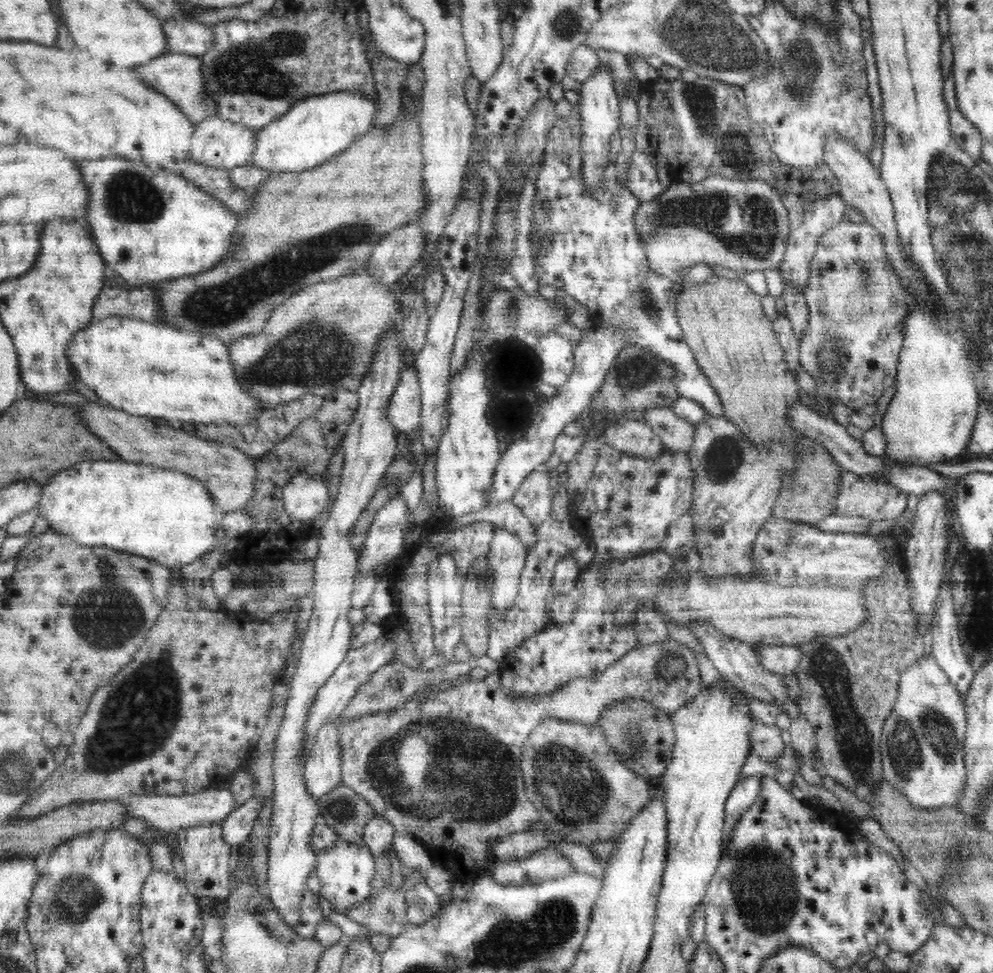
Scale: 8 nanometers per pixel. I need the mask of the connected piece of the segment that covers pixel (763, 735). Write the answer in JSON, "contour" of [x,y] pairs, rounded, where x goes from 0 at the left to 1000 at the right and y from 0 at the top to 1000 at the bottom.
{"contour":[[[765,741],[756,742],[754,760],[759,773],[772,783],[781,781],[789,775],[790,763],[781,745],[771,745]]]}

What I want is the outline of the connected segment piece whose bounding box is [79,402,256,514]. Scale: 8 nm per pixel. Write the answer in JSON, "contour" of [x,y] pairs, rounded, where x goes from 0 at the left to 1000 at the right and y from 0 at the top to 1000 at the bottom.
{"contour":[[[94,413],[81,418],[80,428],[88,441],[106,454],[120,469],[121,474],[170,481],[200,493],[215,512],[217,520],[227,528],[248,522],[254,512],[258,473],[239,460],[193,448],[183,440],[175,441],[169,436],[157,438],[149,429],[133,428]]]}

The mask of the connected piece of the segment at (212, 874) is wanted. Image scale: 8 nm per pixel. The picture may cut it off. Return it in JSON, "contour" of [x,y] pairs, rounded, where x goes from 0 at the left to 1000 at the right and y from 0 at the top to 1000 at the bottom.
{"contour":[[[224,844],[205,846],[197,850],[179,852],[176,855],[179,872],[186,890],[186,908],[190,918],[198,923],[228,924],[234,916],[232,886],[236,871],[224,860]]]}

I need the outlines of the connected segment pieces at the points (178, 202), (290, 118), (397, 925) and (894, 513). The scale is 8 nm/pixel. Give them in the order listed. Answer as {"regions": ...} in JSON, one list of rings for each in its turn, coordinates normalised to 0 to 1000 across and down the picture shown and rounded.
{"regions":[[[[122,160],[105,161],[95,164],[78,165],[80,176],[85,182],[85,190],[90,197],[90,209],[88,210],[88,232],[92,236],[93,244],[98,251],[100,262],[104,265],[109,280],[116,280],[121,286],[125,286],[131,294],[145,294],[150,291],[157,291],[157,288],[171,288],[171,286],[181,286],[187,283],[196,283],[203,279],[208,279],[217,271],[220,271],[230,260],[233,260],[237,253],[235,238],[239,235],[240,221],[218,206],[212,199],[205,197],[202,193],[195,192],[187,184],[179,179],[170,179],[169,175],[155,174],[151,171],[129,164]]],[[[334,95],[310,99],[296,107],[282,122],[274,123],[261,133],[257,151],[249,169],[269,175],[272,180],[304,177],[326,169],[341,156],[348,154],[375,132],[381,113],[381,103],[355,95]]],[[[417,893],[415,898],[401,915],[389,913],[365,928],[353,931],[349,940],[352,946],[365,950],[373,960],[391,960],[401,962],[413,950],[410,947],[408,917],[419,908],[427,905],[429,893]]],[[[852,483],[846,490],[846,506],[841,512],[839,528],[885,535],[903,533],[913,523],[914,509],[901,499],[868,492]]]]}

